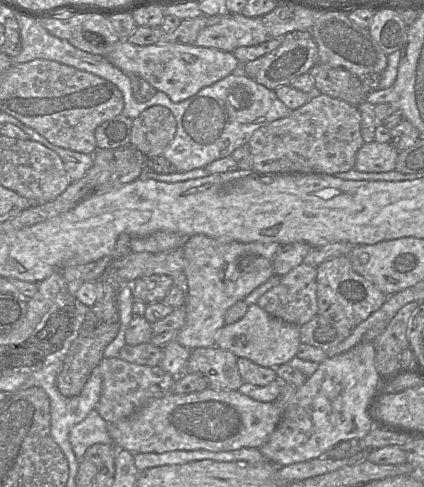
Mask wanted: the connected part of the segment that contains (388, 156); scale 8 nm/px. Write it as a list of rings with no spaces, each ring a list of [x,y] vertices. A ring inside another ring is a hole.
[[[364,143],[356,155],[355,169],[360,172],[389,172],[395,170],[399,151],[390,143]]]

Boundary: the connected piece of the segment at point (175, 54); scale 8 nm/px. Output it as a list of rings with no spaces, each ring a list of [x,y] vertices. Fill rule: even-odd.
[[[120,40],[105,57],[126,74],[143,78],[158,91],[164,92],[174,103],[194,96],[202,88],[233,73],[240,65],[232,52],[182,43],[139,46]]]

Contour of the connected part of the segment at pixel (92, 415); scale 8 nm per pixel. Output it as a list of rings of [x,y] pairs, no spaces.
[[[96,410],[91,411],[83,421],[71,429],[69,441],[78,460],[83,459],[86,450],[94,444],[115,446],[108,434],[108,423]]]

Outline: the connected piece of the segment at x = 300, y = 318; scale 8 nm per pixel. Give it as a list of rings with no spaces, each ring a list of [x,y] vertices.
[[[301,263],[256,304],[271,316],[300,327],[318,314],[316,275],[316,266]]]

